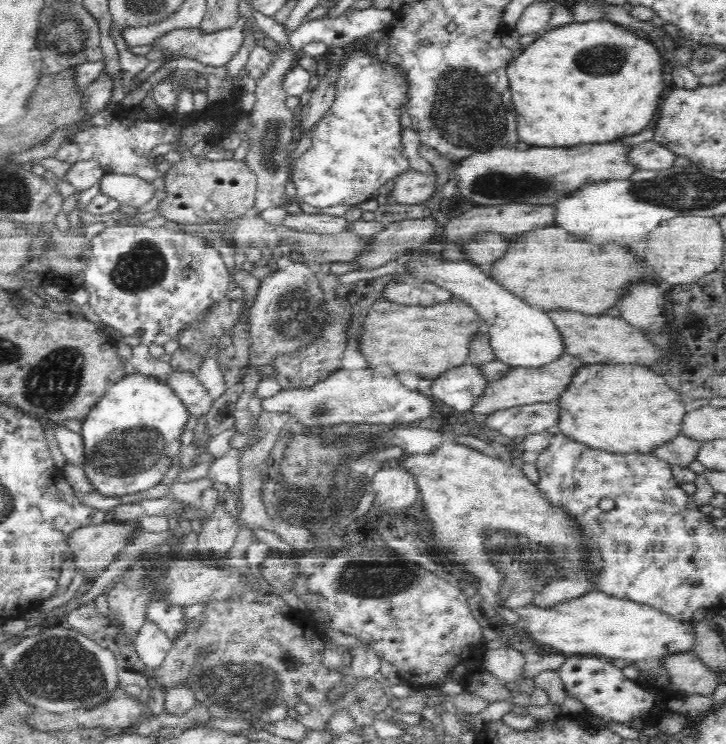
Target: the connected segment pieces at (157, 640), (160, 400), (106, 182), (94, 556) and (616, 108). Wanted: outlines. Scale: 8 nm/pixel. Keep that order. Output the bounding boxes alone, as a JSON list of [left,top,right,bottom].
[[135,619,173,672],[81,372,190,496],[100,173,156,209],[68,520,140,580],[510,19,669,146]]

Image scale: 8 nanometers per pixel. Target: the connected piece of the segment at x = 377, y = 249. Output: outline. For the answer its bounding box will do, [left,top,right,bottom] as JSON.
[354,216,442,268]

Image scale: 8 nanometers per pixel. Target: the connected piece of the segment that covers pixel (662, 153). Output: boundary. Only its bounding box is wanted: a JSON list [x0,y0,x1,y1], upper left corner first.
[630,140,680,170]

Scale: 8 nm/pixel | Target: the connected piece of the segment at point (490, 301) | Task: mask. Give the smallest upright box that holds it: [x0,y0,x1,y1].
[406,258,566,367]

